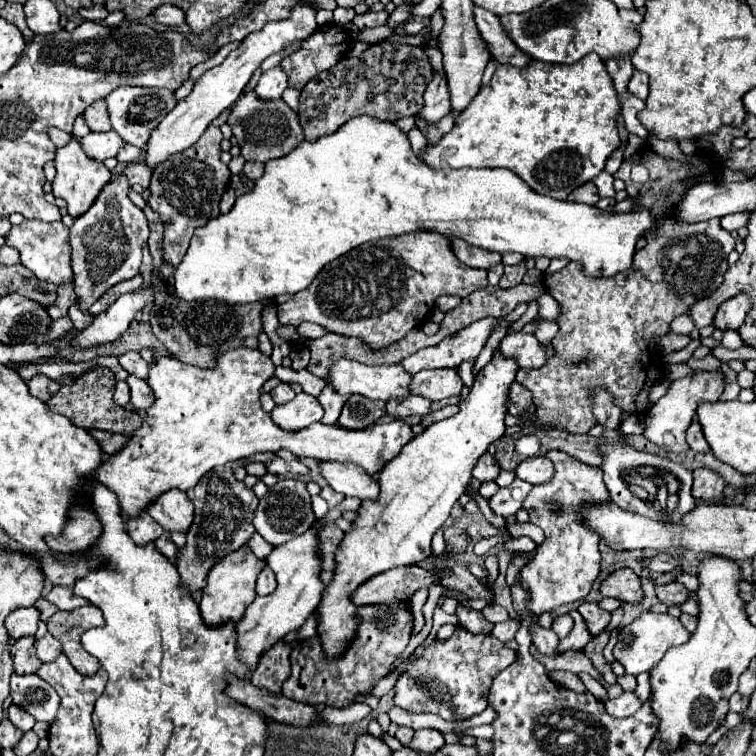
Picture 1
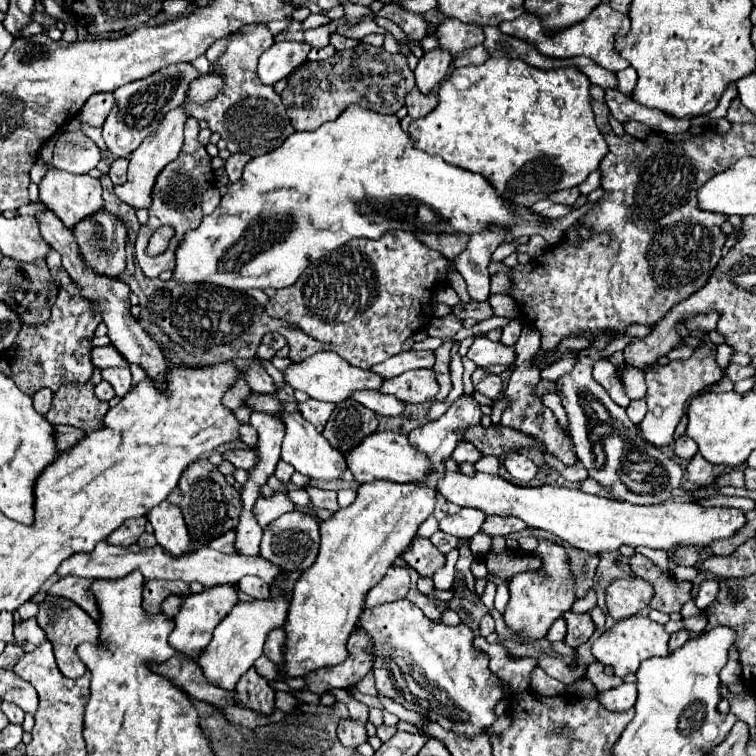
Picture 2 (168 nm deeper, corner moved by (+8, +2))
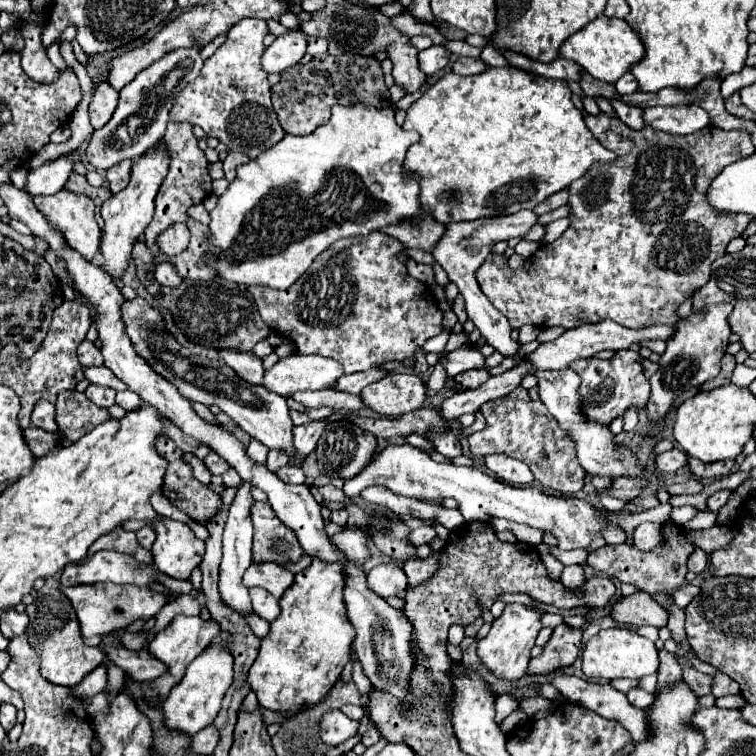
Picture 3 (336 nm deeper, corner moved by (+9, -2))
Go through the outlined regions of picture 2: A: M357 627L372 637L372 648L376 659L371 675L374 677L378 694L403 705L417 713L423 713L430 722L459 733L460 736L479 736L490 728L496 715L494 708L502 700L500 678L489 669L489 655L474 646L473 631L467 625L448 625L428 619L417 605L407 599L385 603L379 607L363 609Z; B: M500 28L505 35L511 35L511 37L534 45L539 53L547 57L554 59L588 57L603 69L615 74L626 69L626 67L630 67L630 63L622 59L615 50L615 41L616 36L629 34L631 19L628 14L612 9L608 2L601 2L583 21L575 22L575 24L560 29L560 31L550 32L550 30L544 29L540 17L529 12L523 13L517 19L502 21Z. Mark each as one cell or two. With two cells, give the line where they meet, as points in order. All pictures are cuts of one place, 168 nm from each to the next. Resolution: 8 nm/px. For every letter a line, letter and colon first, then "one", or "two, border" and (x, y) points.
A: one
B: one

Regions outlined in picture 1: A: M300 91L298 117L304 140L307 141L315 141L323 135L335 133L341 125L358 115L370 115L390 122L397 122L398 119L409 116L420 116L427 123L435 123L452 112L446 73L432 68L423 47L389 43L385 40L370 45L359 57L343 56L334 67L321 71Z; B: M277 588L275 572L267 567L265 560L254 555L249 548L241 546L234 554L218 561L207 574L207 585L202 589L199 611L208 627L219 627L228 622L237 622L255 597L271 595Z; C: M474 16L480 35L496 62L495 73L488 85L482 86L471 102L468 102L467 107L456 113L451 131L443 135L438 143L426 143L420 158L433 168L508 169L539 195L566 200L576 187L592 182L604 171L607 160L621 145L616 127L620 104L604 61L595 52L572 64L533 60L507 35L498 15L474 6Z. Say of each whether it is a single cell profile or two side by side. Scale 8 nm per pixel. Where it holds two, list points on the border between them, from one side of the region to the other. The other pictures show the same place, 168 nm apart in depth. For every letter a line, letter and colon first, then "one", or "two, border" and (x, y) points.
A: two, border (433, 69), (430, 79), (425, 84), (423, 103), (417, 113), (418, 115)
B: two, border (266, 566), (256, 576), (254, 591), (257, 596)
C: two, border (533, 60), (521, 67), (508, 63), (496, 64)

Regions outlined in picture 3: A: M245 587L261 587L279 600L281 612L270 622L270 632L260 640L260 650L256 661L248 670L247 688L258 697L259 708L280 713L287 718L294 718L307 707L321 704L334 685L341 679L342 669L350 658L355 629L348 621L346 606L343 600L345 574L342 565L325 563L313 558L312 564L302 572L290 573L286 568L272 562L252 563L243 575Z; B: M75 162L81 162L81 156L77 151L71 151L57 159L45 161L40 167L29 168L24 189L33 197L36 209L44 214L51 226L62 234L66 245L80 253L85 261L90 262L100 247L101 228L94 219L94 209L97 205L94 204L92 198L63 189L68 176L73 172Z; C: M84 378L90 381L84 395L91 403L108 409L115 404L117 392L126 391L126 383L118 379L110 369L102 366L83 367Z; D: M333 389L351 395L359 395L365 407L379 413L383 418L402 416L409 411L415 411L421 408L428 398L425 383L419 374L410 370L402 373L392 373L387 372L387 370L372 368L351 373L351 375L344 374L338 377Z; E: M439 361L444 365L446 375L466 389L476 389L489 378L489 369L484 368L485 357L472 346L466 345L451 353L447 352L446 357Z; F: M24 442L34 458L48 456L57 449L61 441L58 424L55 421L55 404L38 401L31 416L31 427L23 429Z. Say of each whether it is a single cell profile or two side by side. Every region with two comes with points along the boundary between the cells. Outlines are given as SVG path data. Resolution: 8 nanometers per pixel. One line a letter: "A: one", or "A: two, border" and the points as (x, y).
A: two, border (295, 574), (292, 586), (281, 595), (279, 600)
B: two, border (62, 187), (52, 194), (38, 194), (33, 198)
C: two, border (90, 383), (110, 386), (117, 391)
D: two, border (387, 372), (380, 379), (368, 384), (359, 394)
E: two, border (483, 367), (462, 371), (453, 378)
F: two, border (31, 426), (38, 426), (49, 432), (57, 432)

